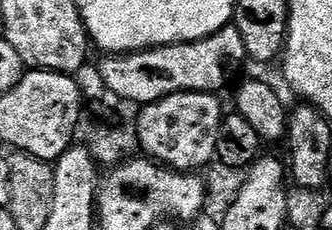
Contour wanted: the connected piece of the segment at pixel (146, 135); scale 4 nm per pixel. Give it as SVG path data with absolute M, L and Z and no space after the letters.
M179 91L170 97L162 97L162 101L143 104L139 108L140 116L137 117L136 125L134 125L139 150L153 162L172 170L185 173L202 170L200 168L215 160L220 123L226 114L225 108L220 108L220 98L219 94L211 91L206 93Z

